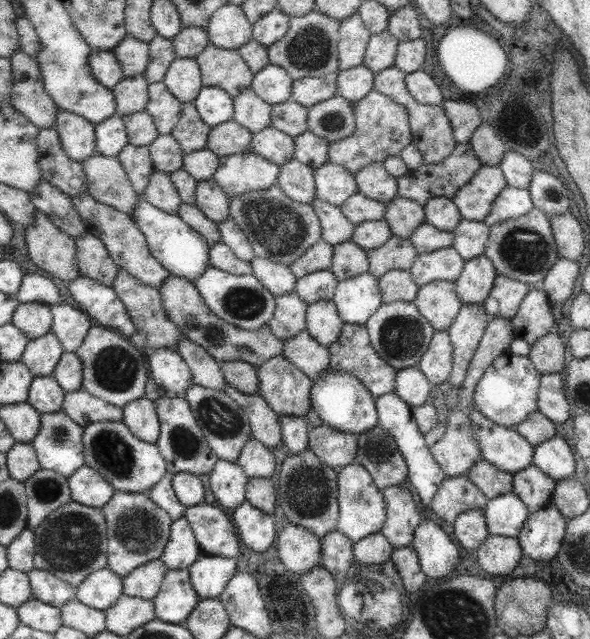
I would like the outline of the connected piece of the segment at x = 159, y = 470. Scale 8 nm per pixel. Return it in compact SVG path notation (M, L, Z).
M124 422L89 423L83 441L86 444L86 465L110 480L116 490L148 494L169 472L158 444L139 439Z

